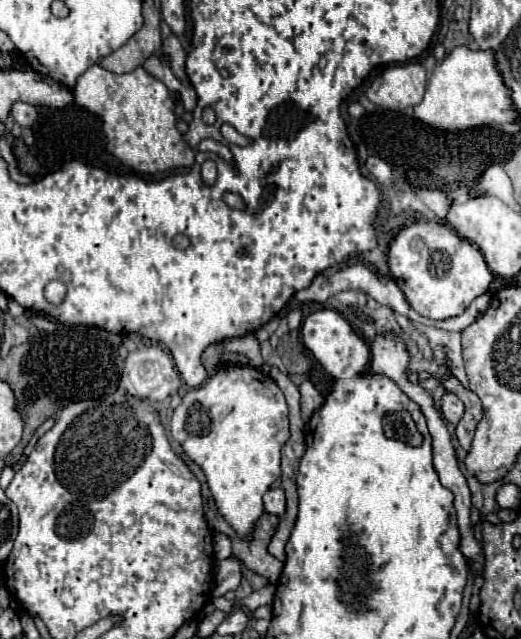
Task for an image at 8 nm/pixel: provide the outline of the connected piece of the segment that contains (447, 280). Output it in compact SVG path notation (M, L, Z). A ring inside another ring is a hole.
M415 222L399 230L389 246L389 270L403 290L411 308L427 318L445 320L463 314L463 310L493 282L483 254L451 228L437 222Z

